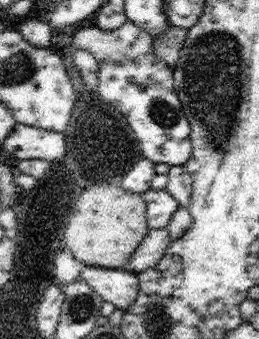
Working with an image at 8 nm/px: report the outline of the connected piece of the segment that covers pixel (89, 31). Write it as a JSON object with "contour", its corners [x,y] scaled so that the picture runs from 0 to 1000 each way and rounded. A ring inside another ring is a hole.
{"contour":[[[502,59],[440,91],[313,77],[293,88],[274,86],[270,100],[286,139],[336,147],[378,186],[448,165],[541,180],[591,153],[591,109]]]}

